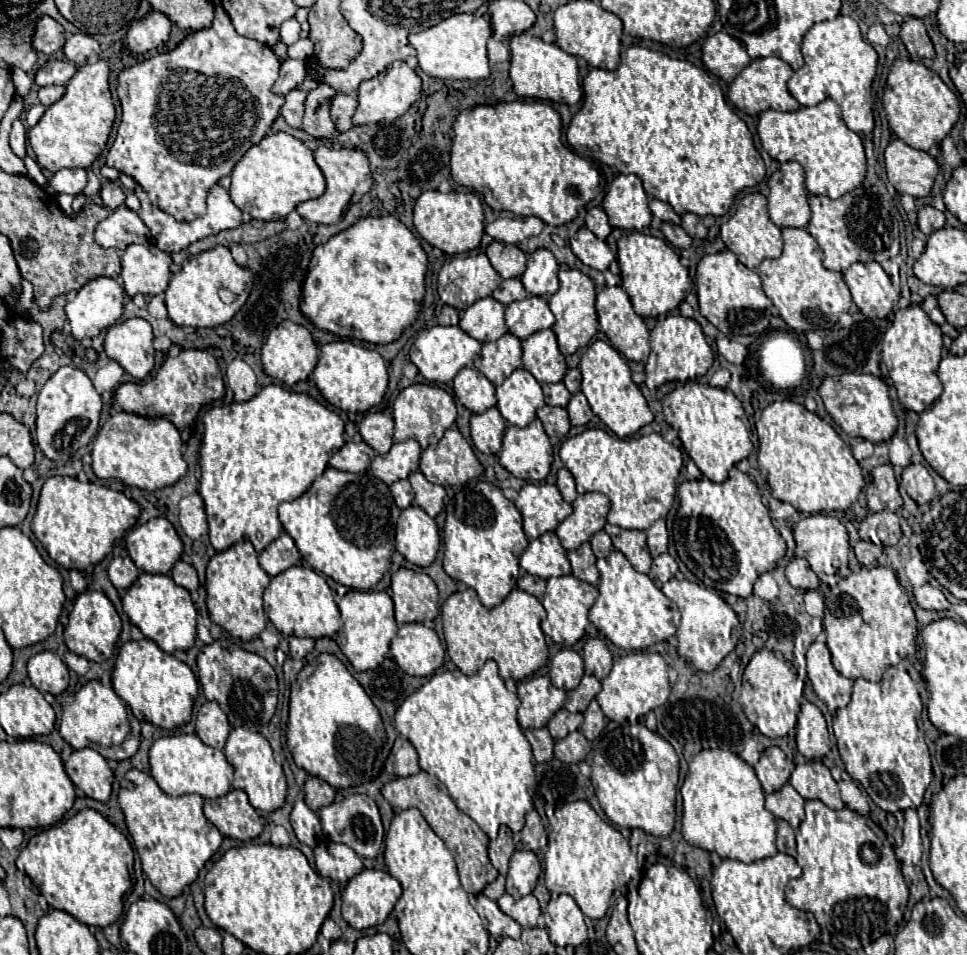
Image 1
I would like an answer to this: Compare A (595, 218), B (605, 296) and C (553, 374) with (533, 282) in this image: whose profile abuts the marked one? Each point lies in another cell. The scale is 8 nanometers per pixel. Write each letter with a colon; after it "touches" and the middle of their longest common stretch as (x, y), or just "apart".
A: apart
B: apart
C: apart

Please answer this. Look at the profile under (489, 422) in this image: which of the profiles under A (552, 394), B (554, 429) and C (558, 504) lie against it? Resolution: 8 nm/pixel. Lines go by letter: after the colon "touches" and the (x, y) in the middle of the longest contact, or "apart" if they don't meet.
A: apart
B: apart
C: apart

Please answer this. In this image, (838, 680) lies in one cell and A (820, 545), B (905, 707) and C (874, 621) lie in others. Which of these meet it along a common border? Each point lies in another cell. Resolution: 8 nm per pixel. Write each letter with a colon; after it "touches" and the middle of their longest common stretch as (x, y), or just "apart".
A: apart
B: touches (850, 697)
C: touches (833, 664)

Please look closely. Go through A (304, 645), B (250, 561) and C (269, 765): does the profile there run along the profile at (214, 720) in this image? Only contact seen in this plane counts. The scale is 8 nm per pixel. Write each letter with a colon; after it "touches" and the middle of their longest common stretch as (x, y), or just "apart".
A: apart
B: apart
C: touches (227, 738)

